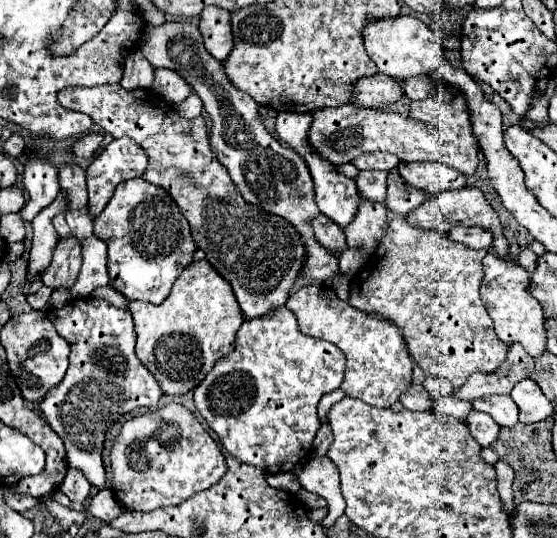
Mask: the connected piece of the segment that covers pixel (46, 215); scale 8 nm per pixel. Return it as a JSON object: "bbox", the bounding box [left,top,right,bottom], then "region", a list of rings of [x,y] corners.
{"bbox":[26,191,66,279],"region":[[[60,191],[60,195],[46,209],[42,209],[42,213],[38,213],[34,217],[34,221],[32,221],[34,239],[32,239],[28,271],[26,271],[28,279],[44,273],[48,269],[48,265],[52,263],[52,251],[56,249],[56,243],[58,243],[58,235],[56,235],[56,229],[52,227],[52,219],[54,219],[54,215],[58,215],[64,209],[66,209],[66,193]]]}

